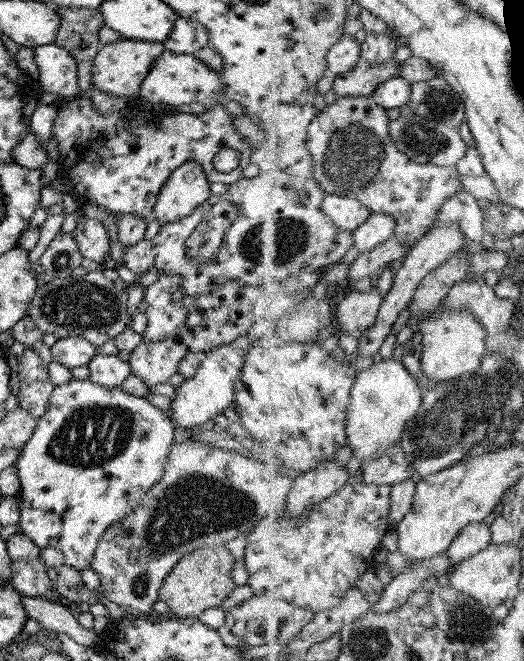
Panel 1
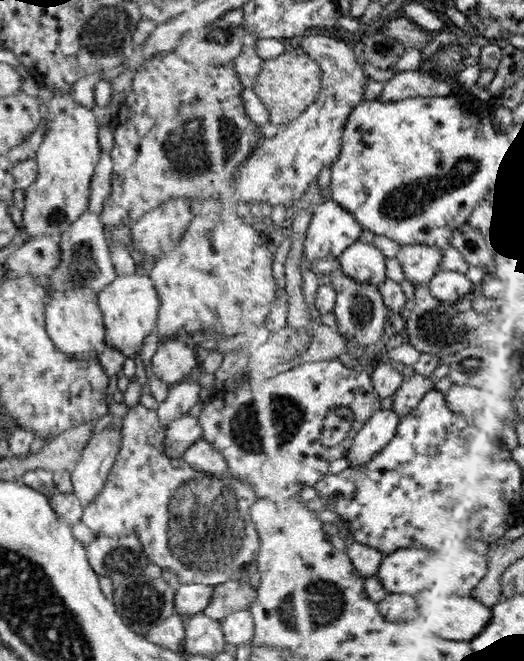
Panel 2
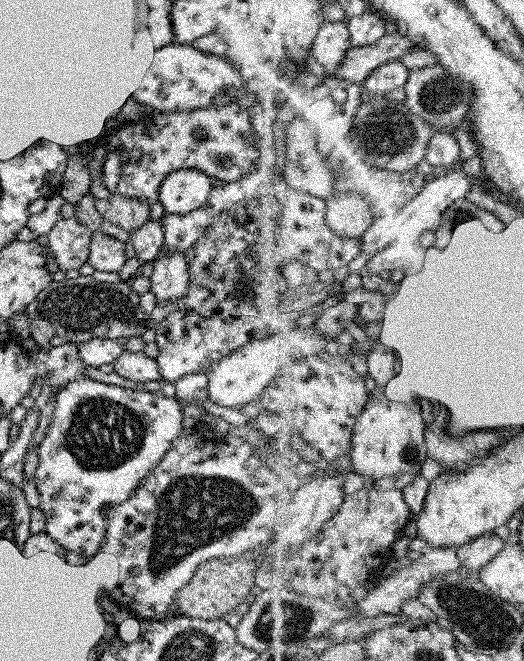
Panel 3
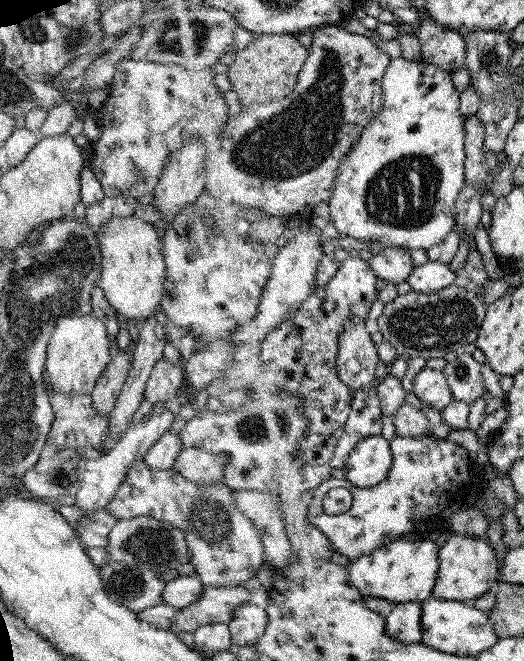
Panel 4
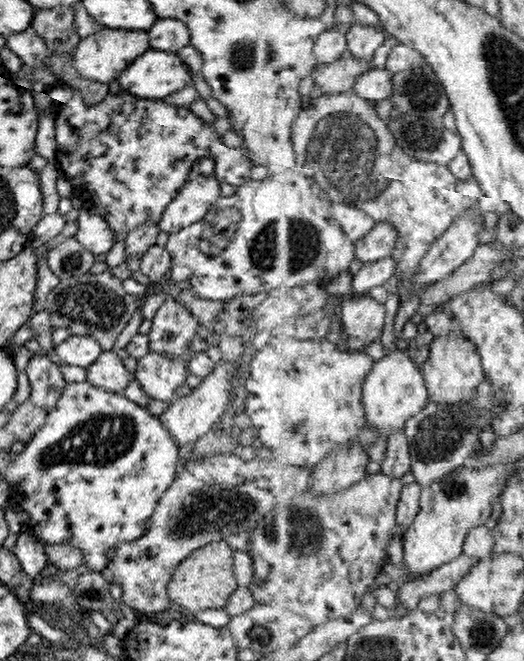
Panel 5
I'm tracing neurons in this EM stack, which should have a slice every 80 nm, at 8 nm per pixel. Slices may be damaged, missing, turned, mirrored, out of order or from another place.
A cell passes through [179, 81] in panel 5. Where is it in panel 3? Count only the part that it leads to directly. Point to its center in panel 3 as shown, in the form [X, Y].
[175, 79]

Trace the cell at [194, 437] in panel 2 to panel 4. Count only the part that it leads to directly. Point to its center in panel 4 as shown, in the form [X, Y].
[160, 455]

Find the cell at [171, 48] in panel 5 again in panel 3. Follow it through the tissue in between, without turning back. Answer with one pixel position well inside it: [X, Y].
[191, 19]

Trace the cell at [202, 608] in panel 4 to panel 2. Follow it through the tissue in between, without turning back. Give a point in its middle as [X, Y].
[234, 595]

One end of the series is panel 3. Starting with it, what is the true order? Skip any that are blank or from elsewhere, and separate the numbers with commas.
3, 4, 1, 5, 2

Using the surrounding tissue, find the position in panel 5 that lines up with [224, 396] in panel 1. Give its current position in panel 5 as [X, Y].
[233, 397]

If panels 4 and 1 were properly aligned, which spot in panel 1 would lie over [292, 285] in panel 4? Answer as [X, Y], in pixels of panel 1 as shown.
[220, 368]

